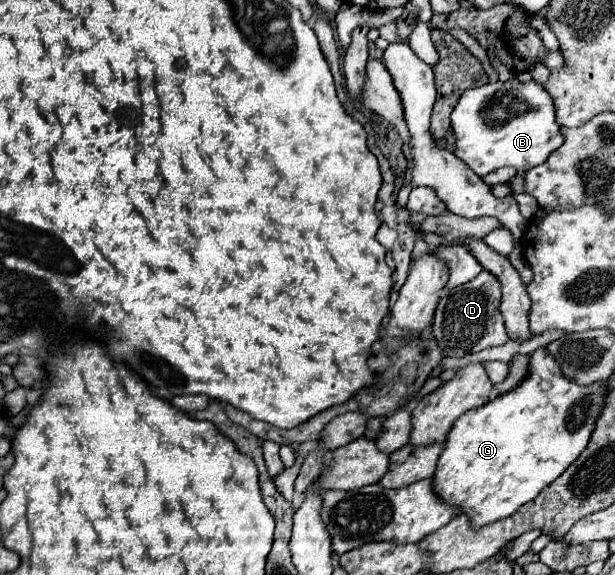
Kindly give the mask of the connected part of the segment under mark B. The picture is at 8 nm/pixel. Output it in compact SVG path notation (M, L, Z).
M501 81L467 89L451 113L451 127L457 137L455 155L463 159L477 175L487 175L507 165L519 171L529 171L531 167L541 165L549 157L549 153L563 143L563 137L559 133L559 123L555 121L555 105L551 101L551 95L535 81L521 85L533 85L533 103L529 105L527 111L513 115L505 123L489 123L485 119L485 107L491 101L495 101L495 95L499 91L507 89Z

